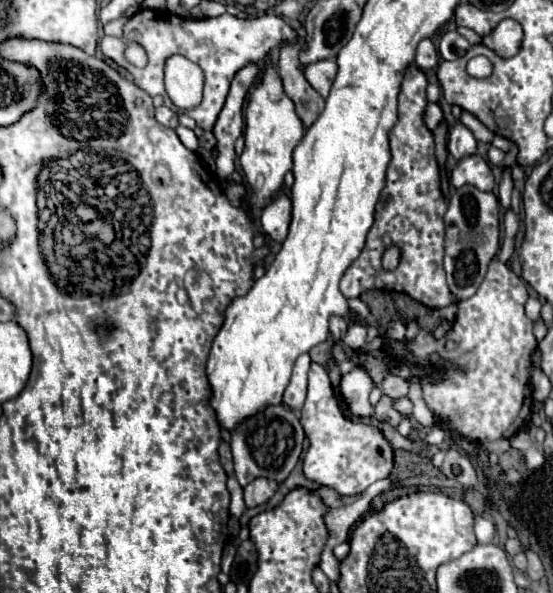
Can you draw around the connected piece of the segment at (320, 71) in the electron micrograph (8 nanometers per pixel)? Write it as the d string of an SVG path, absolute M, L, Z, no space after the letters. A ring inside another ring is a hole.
M324 59L324 61L316 61L316 63L306 65L304 75L306 75L308 83L310 83L322 97L328 97L328 91L330 91L330 87L332 87L332 81L334 81L334 77L336 77L336 71L338 71L338 65L336 65L332 59Z

